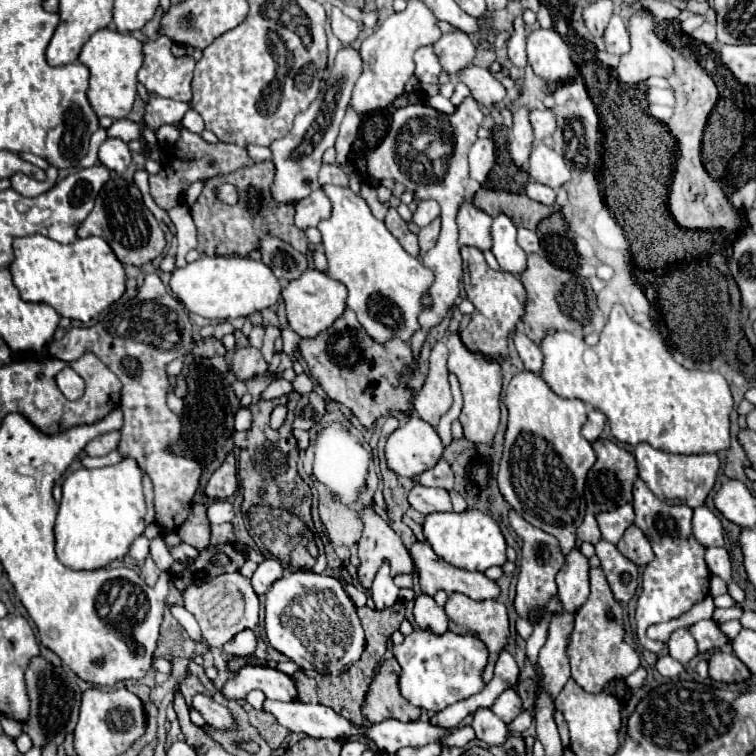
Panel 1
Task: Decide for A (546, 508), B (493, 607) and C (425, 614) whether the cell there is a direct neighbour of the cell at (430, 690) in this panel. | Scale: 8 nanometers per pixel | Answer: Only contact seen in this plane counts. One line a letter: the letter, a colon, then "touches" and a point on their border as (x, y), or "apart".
A: apart
B: touches (482, 643)
C: touches (432, 632)

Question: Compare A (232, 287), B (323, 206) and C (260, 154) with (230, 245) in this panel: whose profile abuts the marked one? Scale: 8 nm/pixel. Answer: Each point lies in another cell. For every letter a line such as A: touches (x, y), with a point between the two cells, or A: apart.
A: touches (224, 255)
B: touches (294, 222)
C: touches (261, 161)

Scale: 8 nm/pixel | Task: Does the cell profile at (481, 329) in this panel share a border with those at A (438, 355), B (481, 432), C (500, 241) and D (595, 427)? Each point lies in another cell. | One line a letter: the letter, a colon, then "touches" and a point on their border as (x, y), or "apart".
A: apart
B: touches (474, 350)
C: touches (510, 272)
D: apart

